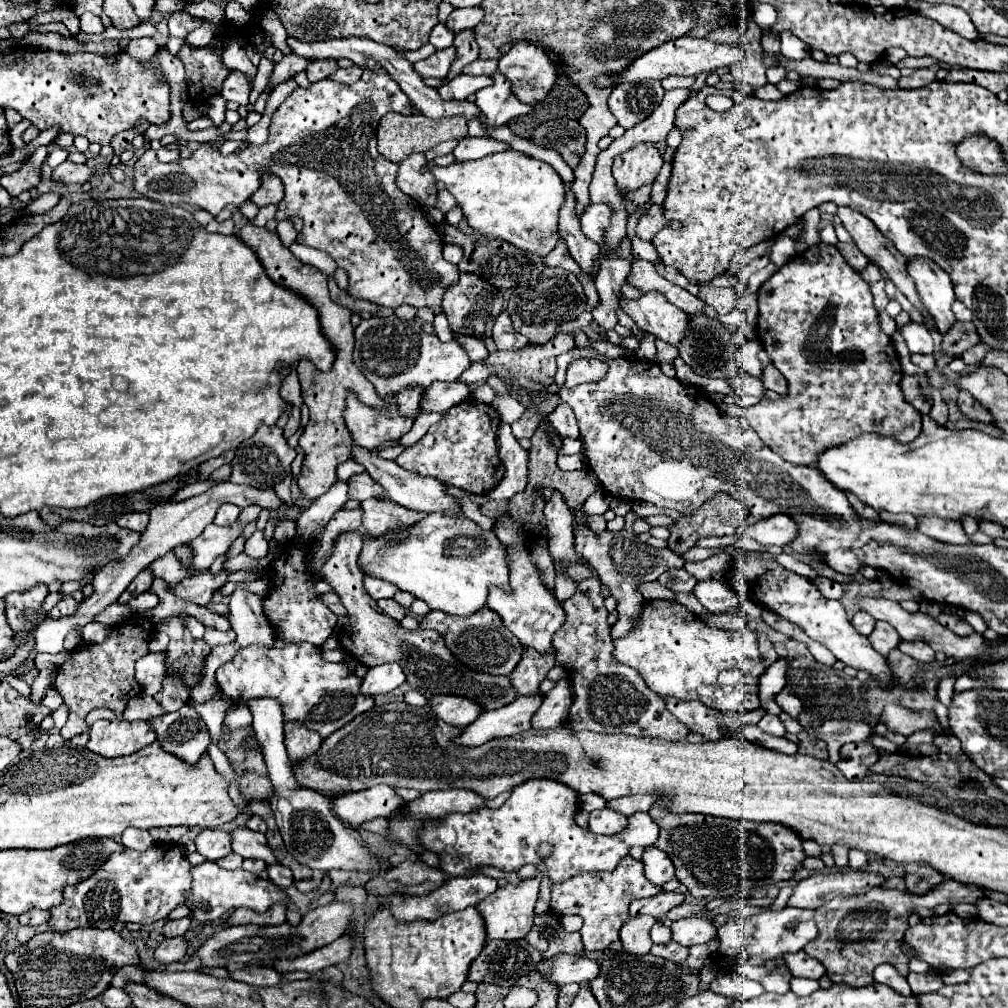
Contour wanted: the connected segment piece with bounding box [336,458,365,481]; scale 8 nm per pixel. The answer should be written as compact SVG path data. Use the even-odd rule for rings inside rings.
M349 458L344 463L337 467L336 475L339 480L347 481L351 476L365 471L361 464L357 463L352 458Z

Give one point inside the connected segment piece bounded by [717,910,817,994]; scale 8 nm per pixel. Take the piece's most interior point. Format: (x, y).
(752, 943)

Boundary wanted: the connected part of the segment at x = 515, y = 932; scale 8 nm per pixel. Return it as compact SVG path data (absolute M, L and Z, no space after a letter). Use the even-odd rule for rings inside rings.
M523 880L519 886L505 886L489 894L485 900L479 902L477 910L485 920L485 930L489 940L521 940L533 928L533 906L537 902L539 880Z

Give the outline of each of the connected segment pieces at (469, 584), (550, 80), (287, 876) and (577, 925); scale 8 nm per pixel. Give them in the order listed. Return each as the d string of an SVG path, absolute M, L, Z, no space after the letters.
M429 514L425 520L409 526L405 530L405 540L389 540L385 536L371 538L367 536L363 540L363 548L359 554L359 568L363 574L385 580L395 584L399 590L413 594L415 598L427 602L431 610L441 610L453 616L469 616L485 606L487 602L487 586L497 584L507 586L507 562L505 562L505 550L503 544L495 538L493 532L479 528L473 520L459 516L451 518L449 514Z
M517 42L505 56L501 56L499 60L499 72L503 72L503 76L513 84L513 94L525 102L525 104L537 104L541 102L549 90L555 84L557 78L557 64L549 58L549 54L529 42Z
M271 864L271 866L267 866L267 872L269 872L269 880L273 884L277 884L281 890L285 890L293 884L293 874L283 864Z
M561 916L561 926L567 932L579 932L583 926L583 920L579 916Z

